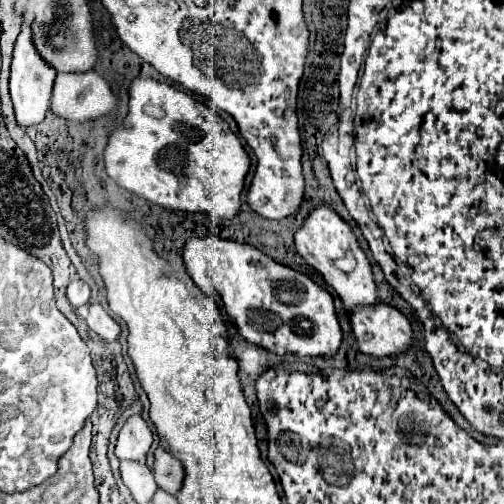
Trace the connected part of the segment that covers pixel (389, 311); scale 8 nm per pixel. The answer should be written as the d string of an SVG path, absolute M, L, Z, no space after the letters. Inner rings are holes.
M385 302L357 306L351 312L351 326L361 352L377 358L399 354L413 342L409 320Z

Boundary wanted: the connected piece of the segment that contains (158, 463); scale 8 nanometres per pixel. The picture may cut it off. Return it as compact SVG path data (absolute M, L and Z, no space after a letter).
M161 446L155 450L153 472L155 472L155 480L157 480L159 488L163 488L163 490L167 490L171 494L179 492L181 482L183 482L183 466L181 466L181 462L177 458L173 458Z

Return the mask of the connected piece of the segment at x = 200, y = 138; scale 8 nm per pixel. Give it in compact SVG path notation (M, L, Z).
M141 76L131 80L127 116L123 118L121 126L113 130L105 146L107 174L119 186L163 208L207 212L219 218L233 218L239 212L243 180L249 164L251 160L243 150L239 138L217 112L213 112L205 104L197 104L189 94L169 84Z

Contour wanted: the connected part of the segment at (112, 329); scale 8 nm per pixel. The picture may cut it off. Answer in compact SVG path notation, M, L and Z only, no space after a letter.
M93 302L93 304L89 306L87 326L89 326L93 332L97 332L103 340L107 340L107 342L117 340L119 334L121 334L119 324L105 312L105 308L101 306L101 302Z

